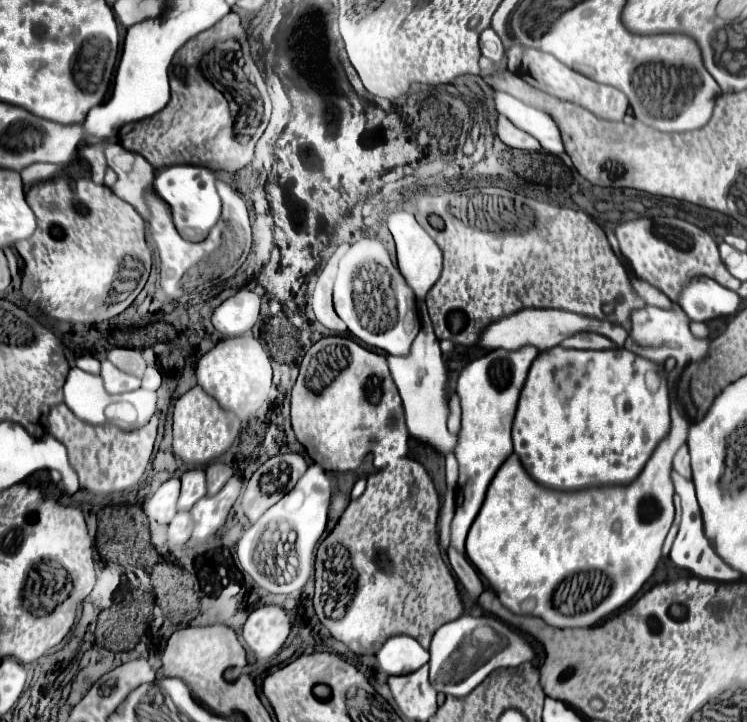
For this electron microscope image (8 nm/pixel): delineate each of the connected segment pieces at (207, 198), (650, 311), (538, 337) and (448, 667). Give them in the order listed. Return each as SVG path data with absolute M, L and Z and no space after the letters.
M168 166L156 172L154 176L156 194L166 200L172 208L176 230L182 238L192 242L202 242L212 226L220 220L222 202L216 192L216 174L204 166Z
M672 304L670 310L646 306L646 308L636 310L632 314L632 332L630 332L624 348L630 350L630 352L636 352L638 356L644 356L644 358L648 358L652 362L658 362L658 364L664 364L666 358L676 358L676 368L672 372L668 372L668 380L670 380L670 386L672 386L674 380L678 378L678 374L682 372L682 368L688 362L702 360L706 356L706 352L708 352L708 338L706 340L694 338L690 334L688 324L690 324L688 316L676 304Z
M520 310L512 316L506 316L502 318L502 322L498 320L496 324L490 324L482 338L480 338L480 346L484 348L490 348L490 350L496 350L496 348L506 348L506 350L516 350L516 348L522 348L522 346L536 346L540 352L542 350L550 350L554 346L558 346L564 338L576 334L576 332L596 332L596 334L602 334L606 338L610 338L618 348L624 346L624 340L628 336L628 332L620 326L614 326L610 322L604 322L604 320L594 320L594 318L584 318L580 314L572 314L572 312L564 312L564 310Z
M460 616L440 626L430 644L430 682L436 692L456 698L468 696L492 670L514 668L534 658L534 648L518 632L494 616Z

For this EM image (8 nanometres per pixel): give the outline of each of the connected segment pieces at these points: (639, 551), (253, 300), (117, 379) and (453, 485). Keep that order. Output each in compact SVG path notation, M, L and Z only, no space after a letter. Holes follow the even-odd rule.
M672 402L672 430L668 438L664 438L658 444L650 462L644 466L644 470L632 484L602 486L602 488L590 488L580 492L562 492L562 502L560 502L560 492L544 488L538 482L534 482L522 468L518 456L512 454L500 466L494 480L490 482L486 500L466 538L468 560L476 566L480 576L488 580L492 590L498 594L502 606L506 606L514 614L538 616L546 624L556 628L588 628L588 626L594 626L604 616L608 616L610 612L622 608L652 576L660 560L660 550L674 518L674 504L672 504L674 486L670 480L672 458L678 446L686 442L688 424L690 420L684 414L684 410L676 402ZM576 574L578 576L596 574L604 580L602 582L604 596L596 604L596 608L588 610L588 618L564 616L552 604L552 596L560 584L560 578L572 578Z
M240 290L224 300L212 314L214 328L224 336L242 336L252 330L260 312L260 296L250 290Z
M108 360L102 362L102 372L100 372L102 380L104 380L104 388L108 390L108 394L120 394L120 392L130 392L136 390L140 386L140 378L126 374L122 370L118 370L114 364L110 364Z
M454 454L445 456L445 476L447 490L452 489L456 492L456 488L458 488L459 466Z

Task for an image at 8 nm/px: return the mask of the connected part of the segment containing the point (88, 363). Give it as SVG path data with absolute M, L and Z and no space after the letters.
M92 356L78 358L76 360L76 366L82 368L82 370L86 370L86 372L92 372L92 374L98 374L100 372L100 362L96 358L92 358Z

